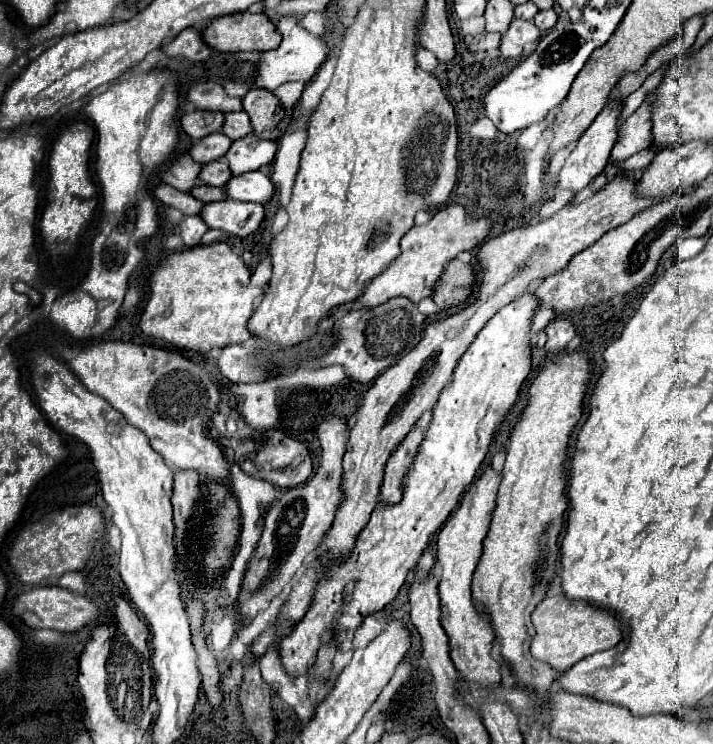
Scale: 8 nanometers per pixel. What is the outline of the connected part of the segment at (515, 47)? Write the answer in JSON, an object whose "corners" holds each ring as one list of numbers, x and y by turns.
{"corners":[[513,19,507,27,507,31,501,37,501,53,503,57,511,57,517,59,525,47,525,43,533,43,541,37,541,31,535,27,533,21,525,21,525,19]]}

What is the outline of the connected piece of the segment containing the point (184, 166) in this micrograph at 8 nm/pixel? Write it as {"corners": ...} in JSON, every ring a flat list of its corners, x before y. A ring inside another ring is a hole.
{"corners":[[183,153,171,165,163,167,159,171,159,177,161,177,161,181,169,183,171,187,187,193,197,183,197,171,201,171,201,165,195,163,187,153]]}

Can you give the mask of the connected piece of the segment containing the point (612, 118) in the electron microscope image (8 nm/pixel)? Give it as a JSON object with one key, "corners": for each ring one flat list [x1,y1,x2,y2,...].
{"corners":[[611,101,597,115,597,119,589,125,589,129,579,139,579,145,571,151,571,155,567,157,567,161,565,161,565,165,563,165,561,173,559,173,559,189,581,191,591,181,591,177,599,175,605,169,605,165,607,165,609,157,611,157,611,149,617,143,617,125,619,125,619,117,621,117,623,105,625,105,625,101,621,101,621,103,613,103]]}

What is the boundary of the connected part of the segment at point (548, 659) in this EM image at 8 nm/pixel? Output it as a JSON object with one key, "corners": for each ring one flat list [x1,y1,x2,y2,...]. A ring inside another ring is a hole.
{"corners":[[563,593,543,599,531,615,537,635,531,643,531,655,539,661,549,663,557,671,567,671,577,661,605,649,613,649,623,639,617,615,611,609,595,607,587,601,567,599]]}

